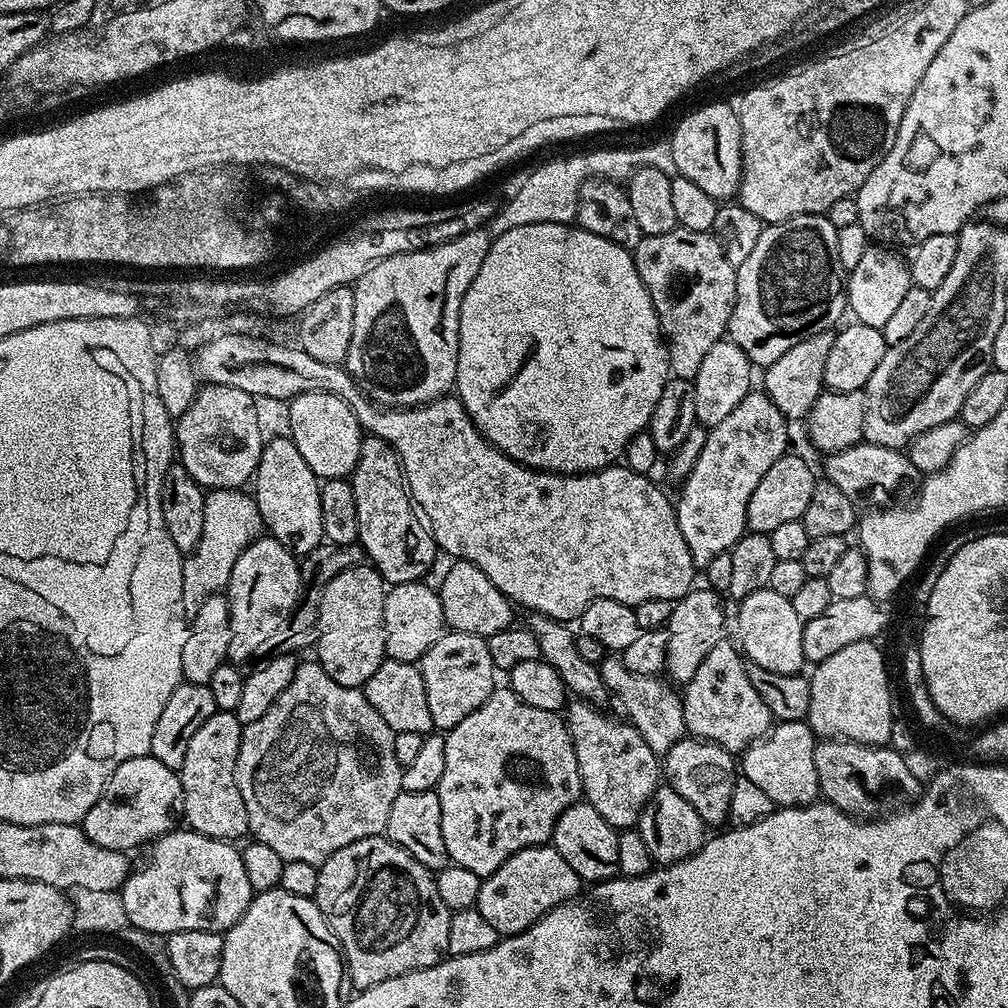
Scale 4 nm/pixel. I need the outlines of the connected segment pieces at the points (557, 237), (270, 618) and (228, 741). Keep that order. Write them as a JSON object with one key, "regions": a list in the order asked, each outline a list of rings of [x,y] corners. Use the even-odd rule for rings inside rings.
{"regions":[[[[572,224],[518,226],[493,239],[486,254],[486,262],[482,262],[482,270],[478,270],[474,282],[470,282],[470,290],[466,290],[462,298],[454,392],[464,403],[464,409],[474,426],[496,449],[506,452],[509,458],[527,468],[550,472],[583,474],[615,465],[623,457],[624,448],[630,438],[647,429],[654,414],[654,406],[658,406],[658,398],[662,398],[662,390],[669,378],[668,346],[664,343],[654,302],[642,278],[638,278],[636,263],[630,259],[629,249]]],[[[264,534],[256,539],[253,544],[246,546],[246,550],[242,550],[242,554],[238,558],[238,562],[234,562],[234,570],[228,579],[226,595],[228,597],[228,605],[230,606],[230,650],[228,651],[228,660],[237,666],[244,666],[248,659],[253,659],[256,652],[267,640],[275,634],[278,629],[290,618],[290,614],[296,609],[296,603],[300,601],[300,560],[292,555],[292,551],[286,546],[282,546],[282,542],[278,542],[273,536]]],[[[218,710],[213,716],[206,718],[206,722],[202,722],[201,728],[194,733],[194,738],[190,738],[190,746],[186,746],[186,758],[178,769],[178,775],[182,782],[182,794],[184,795],[182,816],[185,821],[188,819],[187,827],[193,832],[229,842],[243,841],[249,835],[246,802],[242,802],[242,794],[238,790],[236,781],[241,731],[242,725],[235,712]]]]}

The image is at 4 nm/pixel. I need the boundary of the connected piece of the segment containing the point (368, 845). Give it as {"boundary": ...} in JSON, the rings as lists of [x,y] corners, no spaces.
{"boundary":[[[387,835],[350,842],[350,846],[342,846],[342,850],[330,854],[330,858],[326,858],[319,869],[314,899],[328,919],[336,942],[340,945],[346,961],[346,976],[350,984],[353,984],[353,989],[363,990],[378,986],[378,982],[429,968],[445,959],[453,911],[446,906],[446,902],[442,902],[442,894],[438,894],[434,873],[422,866],[418,858],[410,858],[410,854],[406,854],[406,850],[388,839]]]}

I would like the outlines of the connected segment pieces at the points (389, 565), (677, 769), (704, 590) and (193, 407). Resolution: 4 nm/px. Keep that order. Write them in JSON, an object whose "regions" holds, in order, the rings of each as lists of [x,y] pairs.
{"regions":[[[[365,435],[350,479],[354,506],[358,506],[358,543],[363,555],[389,585],[423,581],[438,557],[438,549],[431,531],[414,507],[404,483],[404,470],[392,445],[377,436]]],[[[685,738],[680,740],[662,757],[662,772],[667,783],[694,810],[705,825],[725,823],[730,810],[730,794],[734,792],[734,782],[738,779],[738,760],[731,752],[709,740]]],[[[696,586],[673,603],[666,625],[668,641],[664,663],[669,681],[680,686],[688,684],[690,678],[694,678],[698,666],[702,666],[702,658],[706,658],[706,654],[710,654],[710,650],[714,650],[714,646],[720,643],[725,635],[724,604],[720,600],[723,600],[721,593],[714,592],[707,586]]],[[[204,384],[197,391],[194,402],[178,417],[174,424],[176,448],[178,449],[179,463],[185,470],[200,483],[205,490],[214,488],[245,487],[244,483],[251,481],[256,474],[256,467],[266,443],[266,435],[260,429],[260,416],[256,413],[257,401],[246,390],[234,390],[234,386],[218,386]]]]}

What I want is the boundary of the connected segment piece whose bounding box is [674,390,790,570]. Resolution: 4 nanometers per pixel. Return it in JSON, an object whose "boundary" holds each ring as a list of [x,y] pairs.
{"boundary":[[[753,390],[730,410],[724,421],[707,429],[706,446],[702,446],[698,462],[679,485],[680,501],[677,499],[674,504],[678,530],[682,530],[686,546],[690,546],[697,569],[707,569],[718,554],[731,550],[745,535],[748,499],[762,482],[762,474],[789,451],[788,426],[789,421],[767,393]]]}

